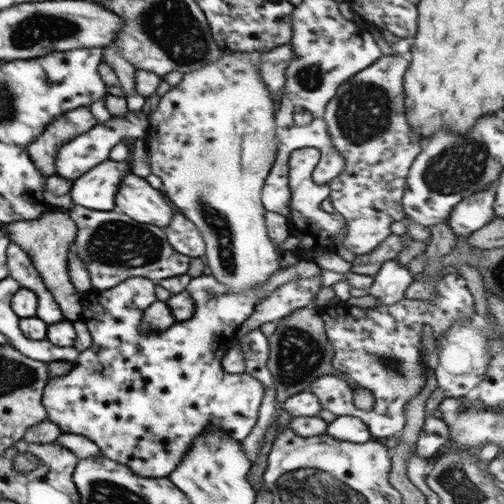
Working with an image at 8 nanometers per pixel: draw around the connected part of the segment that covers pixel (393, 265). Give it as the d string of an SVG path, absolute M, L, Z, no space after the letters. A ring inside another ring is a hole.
M396 259L386 260L373 277L368 292L377 298L377 305L396 304L405 298L406 289L413 283L413 274Z

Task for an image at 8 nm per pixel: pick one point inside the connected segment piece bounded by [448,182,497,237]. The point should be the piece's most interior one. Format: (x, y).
(476, 211)

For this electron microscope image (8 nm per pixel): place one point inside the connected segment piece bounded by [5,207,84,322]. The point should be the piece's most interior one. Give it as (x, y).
(48, 240)

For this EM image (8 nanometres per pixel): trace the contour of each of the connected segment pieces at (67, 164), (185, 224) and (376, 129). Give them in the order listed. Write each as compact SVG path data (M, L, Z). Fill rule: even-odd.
M130 110L124 117L112 116L106 124L97 123L88 132L67 140L58 148L55 161L56 173L60 177L74 182L97 164L109 160L110 152L118 142L126 142L125 138L144 139L149 133L149 128L149 115L144 114L141 110L138 112Z
M176 210L173 220L165 229L170 246L180 254L201 257L205 255L205 242L196 225Z
M382 55L368 68L357 72L342 86L338 87L334 98L330 99L325 110L334 150L340 152L345 165L341 174L328 186L331 188L329 198L337 213L345 218L347 232L342 240L344 248L355 256L370 254L391 235L391 224L406 218L403 211L403 194L407 176L412 163L423 150L425 140L418 134L406 118L404 75L409 67L410 58L401 55Z

